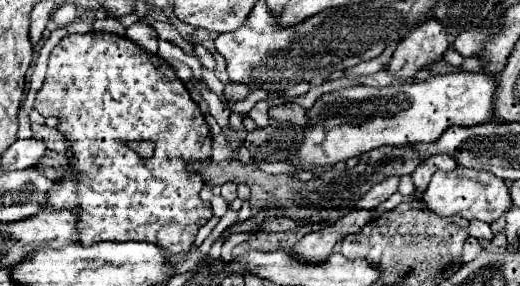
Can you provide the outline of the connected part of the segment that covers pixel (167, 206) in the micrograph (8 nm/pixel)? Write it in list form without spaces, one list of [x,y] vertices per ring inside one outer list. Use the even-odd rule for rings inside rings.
[[[69,34],[49,56],[47,78],[37,92],[35,110],[45,118],[61,118],[59,130],[71,140],[71,160],[77,174],[67,174],[55,184],[47,206],[77,210],[81,244],[143,240],[159,244],[167,252],[187,252],[193,246],[199,226],[213,214],[211,204],[199,198],[199,190],[205,184],[203,178],[187,174],[185,164],[211,158],[211,132],[189,90],[163,58],[149,54],[119,34]],[[141,140],[155,144],[151,158],[141,158],[127,146]]]

